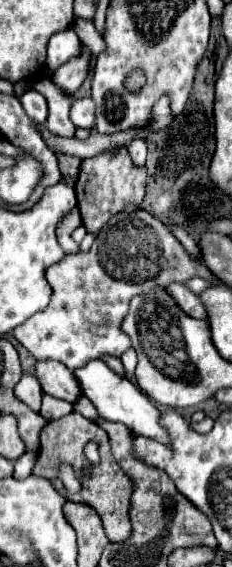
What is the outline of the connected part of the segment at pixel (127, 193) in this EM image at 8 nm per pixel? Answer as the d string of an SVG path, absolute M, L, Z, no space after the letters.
M118 147L112 153L102 151L98 157L88 157L82 161L74 189L76 189L76 199L78 199L84 227L86 227L86 231L92 231L92 233L86 233L86 237L80 243L82 249L88 249L96 239L94 233L98 233L100 227L114 213L118 213L126 207L134 209L142 203L144 189L146 189L146 167L136 167L130 153L124 147L122 149Z

